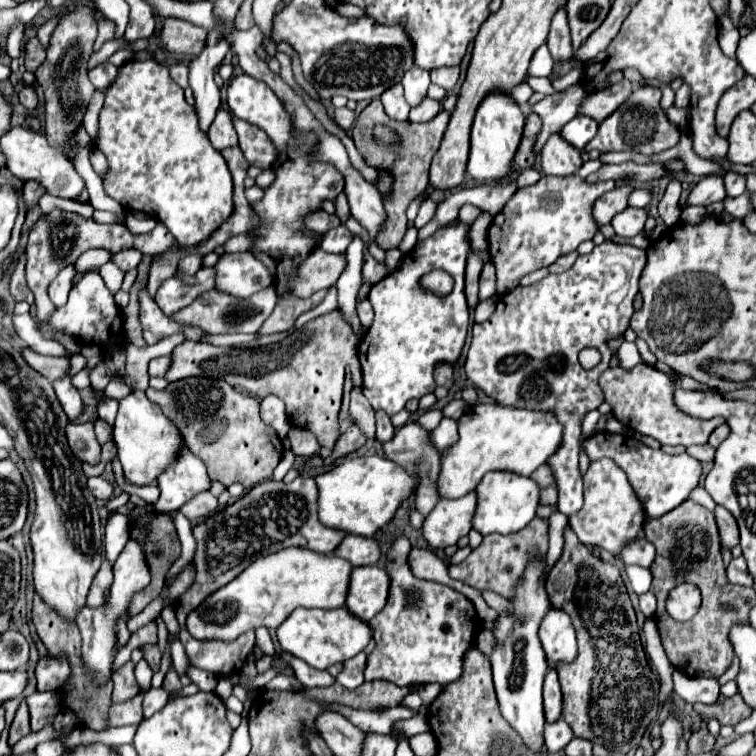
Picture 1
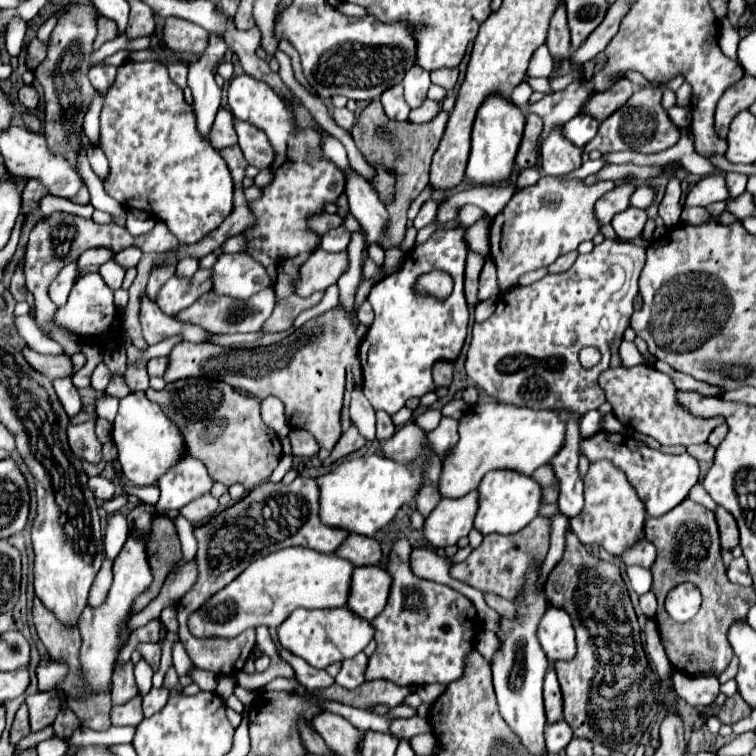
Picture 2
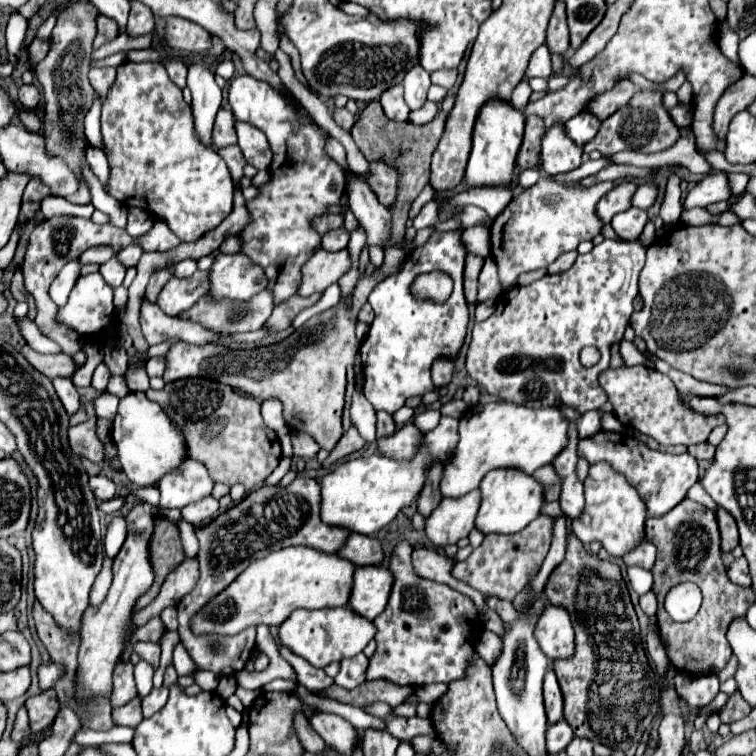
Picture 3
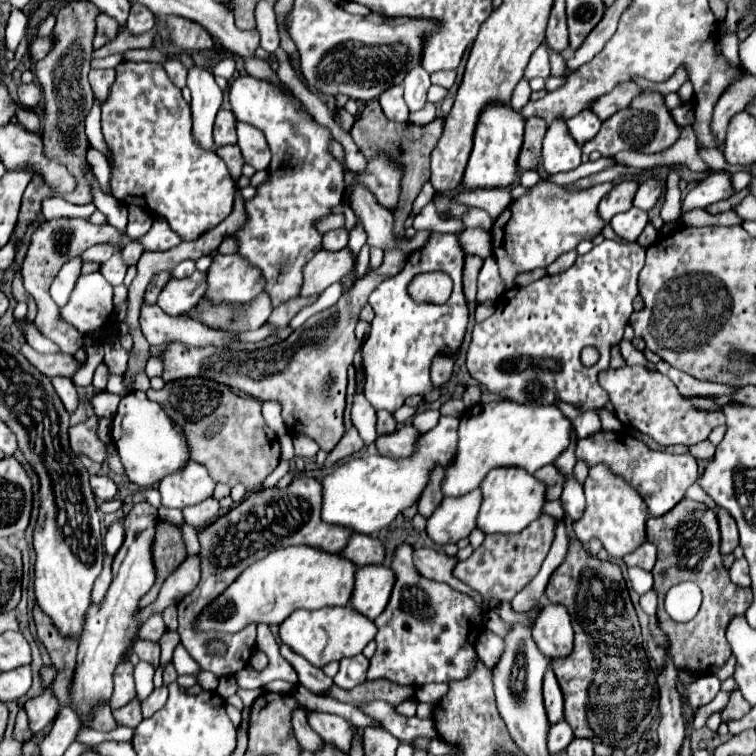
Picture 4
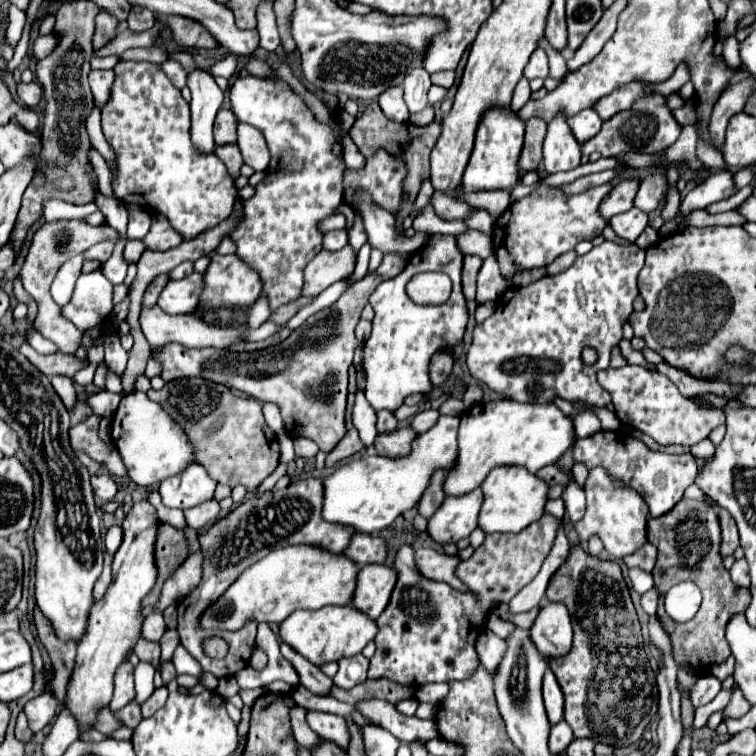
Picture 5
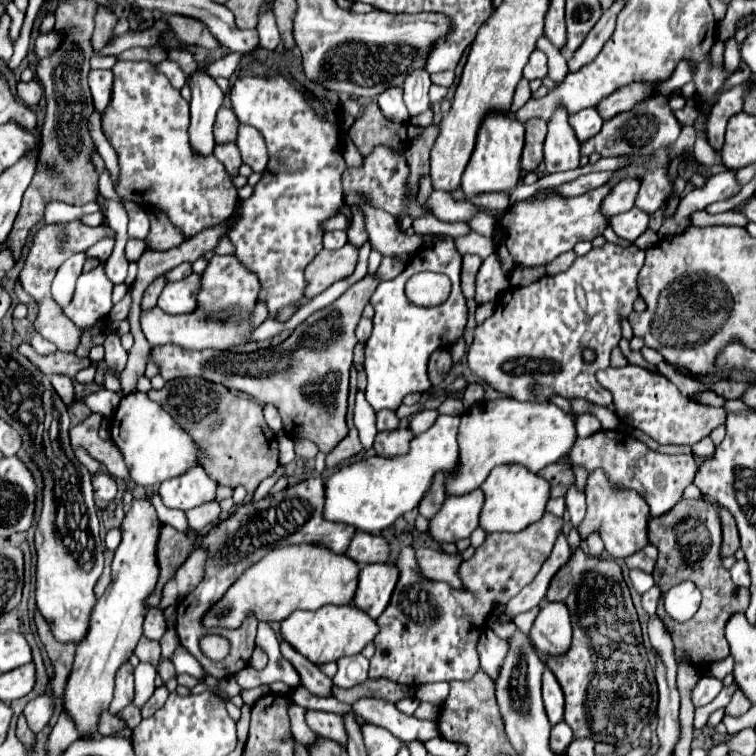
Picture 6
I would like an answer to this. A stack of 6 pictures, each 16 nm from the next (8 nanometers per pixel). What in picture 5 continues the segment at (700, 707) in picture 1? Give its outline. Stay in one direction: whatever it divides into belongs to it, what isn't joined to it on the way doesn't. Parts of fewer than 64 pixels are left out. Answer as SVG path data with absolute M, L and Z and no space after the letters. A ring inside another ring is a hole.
M733 693L732 698L726 708L724 708L724 718L740 718L750 710L751 704L741 693Z

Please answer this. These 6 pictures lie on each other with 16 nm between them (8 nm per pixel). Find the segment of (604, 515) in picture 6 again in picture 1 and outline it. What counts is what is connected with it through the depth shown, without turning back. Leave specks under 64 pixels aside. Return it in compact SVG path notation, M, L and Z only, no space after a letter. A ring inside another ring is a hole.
M608 458L590 462L588 472L584 474L584 506L576 512L576 516L568 518L568 524L576 532L578 540L586 546L598 546L612 554L620 554L624 544L638 538L644 520L644 508L640 506L640 500L628 484L622 468Z

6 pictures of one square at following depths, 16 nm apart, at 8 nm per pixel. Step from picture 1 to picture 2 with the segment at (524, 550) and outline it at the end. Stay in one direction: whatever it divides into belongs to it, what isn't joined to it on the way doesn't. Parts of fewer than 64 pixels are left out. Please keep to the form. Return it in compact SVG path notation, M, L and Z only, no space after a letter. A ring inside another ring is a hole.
M534 518L532 524L522 528L516 534L488 534L484 536L482 544L472 550L472 554L462 562L464 582L478 586L482 592L494 592L502 598L514 598L518 588L524 584L524 576L534 562L542 562L548 552L550 542L550 520L548 518Z

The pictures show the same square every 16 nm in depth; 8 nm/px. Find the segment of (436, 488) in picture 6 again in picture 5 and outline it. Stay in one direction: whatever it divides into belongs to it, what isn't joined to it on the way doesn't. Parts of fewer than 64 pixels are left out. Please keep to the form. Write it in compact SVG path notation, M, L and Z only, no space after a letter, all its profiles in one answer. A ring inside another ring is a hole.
M436 470L432 474L432 480L428 484L428 492L424 492L424 496L420 498L420 504L418 504L418 512L424 516L424 518L430 518L442 504L444 500L444 492L442 492L442 482L444 482L444 470Z

